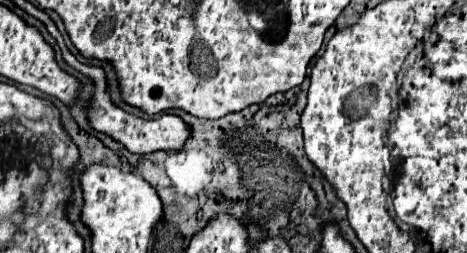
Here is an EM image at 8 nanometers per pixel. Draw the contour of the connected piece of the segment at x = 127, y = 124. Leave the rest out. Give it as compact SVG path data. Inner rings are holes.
M40 20L46 30L50 32L50 36L58 42L60 50L62 50L62 58L68 66L72 66L74 70L78 70L80 74L88 76L94 84L94 90L92 90L92 98L88 102L88 112L86 112L86 118L88 118L88 124L94 132L102 132L106 136L110 136L112 140L120 142L128 152L132 154L152 154L152 152L158 152L158 150L180 150L190 134L190 128L184 126L182 118L174 116L174 114L162 114L160 118L154 118L154 120L142 120L138 116L132 116L128 112L124 112L122 108L116 108L112 102L110 102L110 96L106 92L106 78L104 78L104 70L102 68L96 68L96 66L90 66L90 64L82 64L76 60L76 56L72 56L68 50L66 50L66 44L64 44L64 38L62 34L58 32L56 24L54 22L44 22Z

